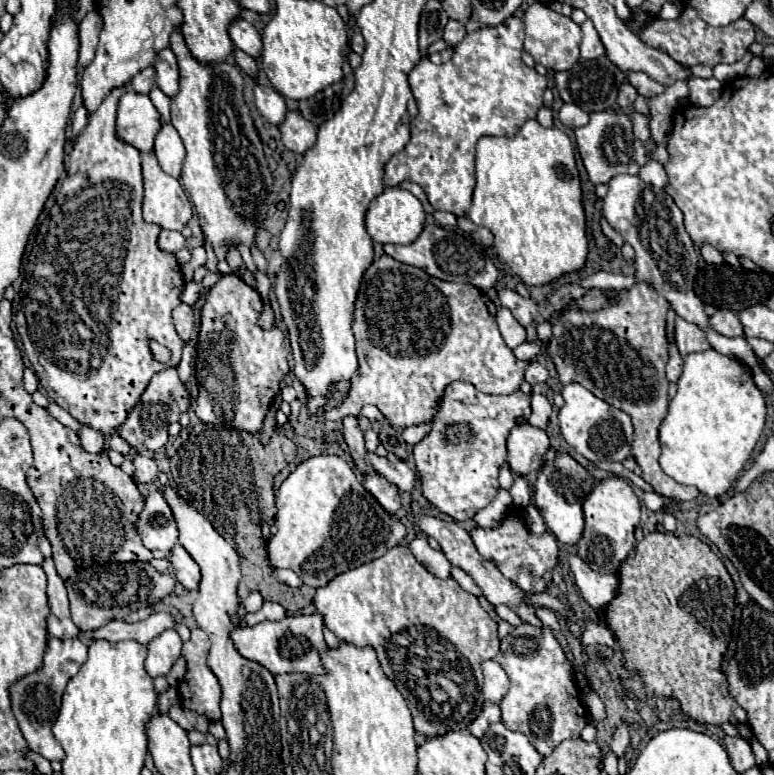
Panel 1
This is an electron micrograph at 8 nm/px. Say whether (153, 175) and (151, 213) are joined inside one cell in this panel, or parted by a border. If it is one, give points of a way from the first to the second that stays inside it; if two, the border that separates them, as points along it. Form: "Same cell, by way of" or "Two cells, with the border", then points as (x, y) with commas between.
Same cell, by way of (156, 196)

